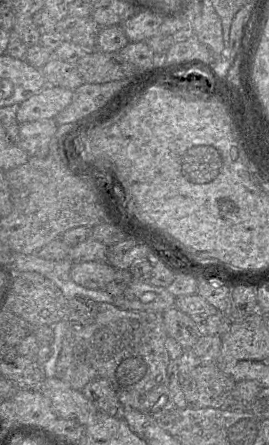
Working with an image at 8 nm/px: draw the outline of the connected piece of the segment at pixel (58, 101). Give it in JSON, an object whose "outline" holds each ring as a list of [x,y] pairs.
{"outline":[[[47,84],[44,89],[19,105],[16,115],[18,123],[54,119],[71,103],[73,93],[74,90]]]}

